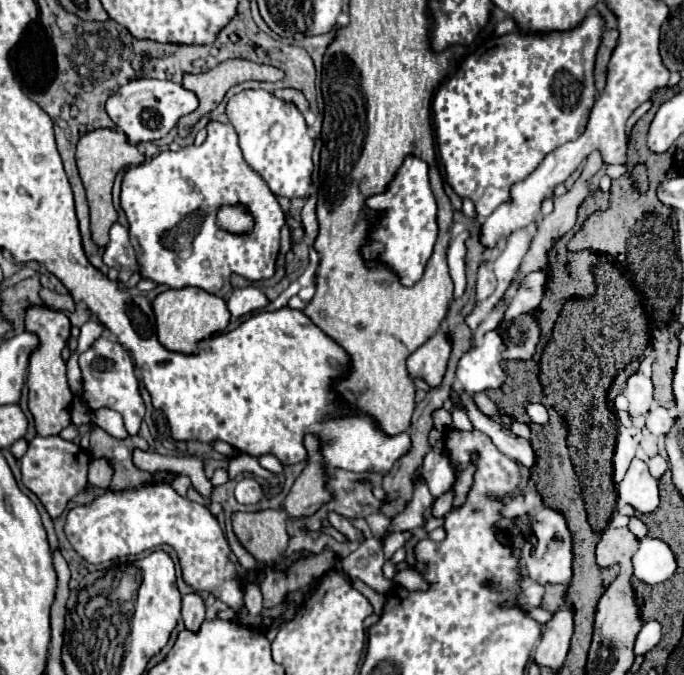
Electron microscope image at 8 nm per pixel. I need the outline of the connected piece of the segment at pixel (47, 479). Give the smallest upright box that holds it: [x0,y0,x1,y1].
[19,436,91,518]

